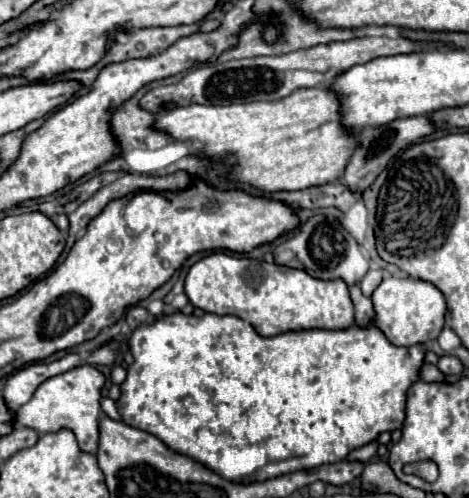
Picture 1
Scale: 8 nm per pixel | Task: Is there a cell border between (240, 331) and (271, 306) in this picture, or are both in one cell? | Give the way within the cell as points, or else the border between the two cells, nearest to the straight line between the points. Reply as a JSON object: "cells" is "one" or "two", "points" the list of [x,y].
{"cells":"two","points":[[205,313],[237,316],[237,318],[250,324],[259,336],[264,337],[273,337],[277,336],[277,334],[297,330],[344,330],[348,328]]}

